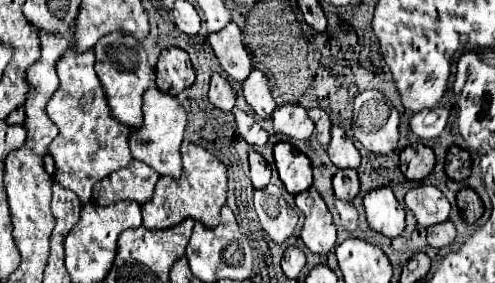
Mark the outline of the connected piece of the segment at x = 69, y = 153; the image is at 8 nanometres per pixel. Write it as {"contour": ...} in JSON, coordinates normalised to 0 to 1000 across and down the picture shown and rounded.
{"contour":[[[143,159],[115,216],[119,314],[95,364],[95,406],[119,449],[119,477],[99,519],[115,590],[107,625],[127,661],[152,675],[168,717],[184,710],[184,668],[196,640],[212,633],[228,604],[257,590],[269,569],[261,527],[265,456],[224,406],[208,300],[188,237],[192,180],[176,173],[156,187],[156,173]]]}

